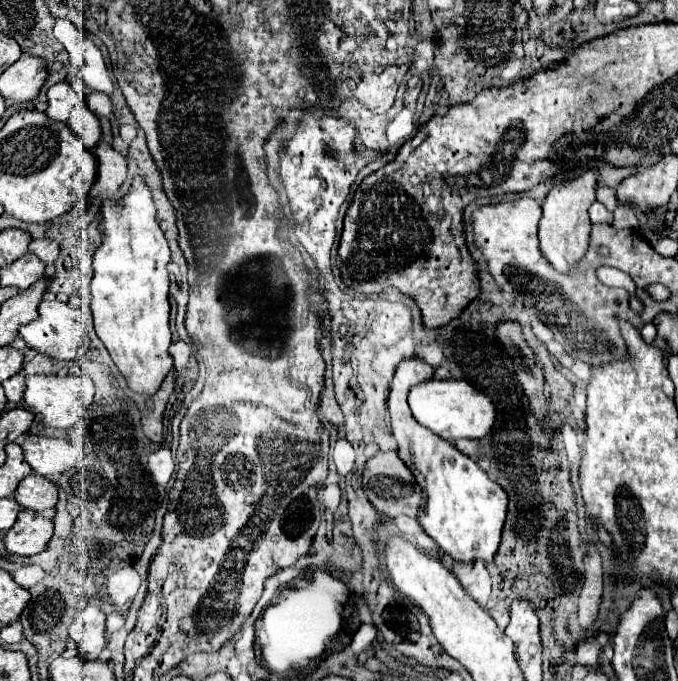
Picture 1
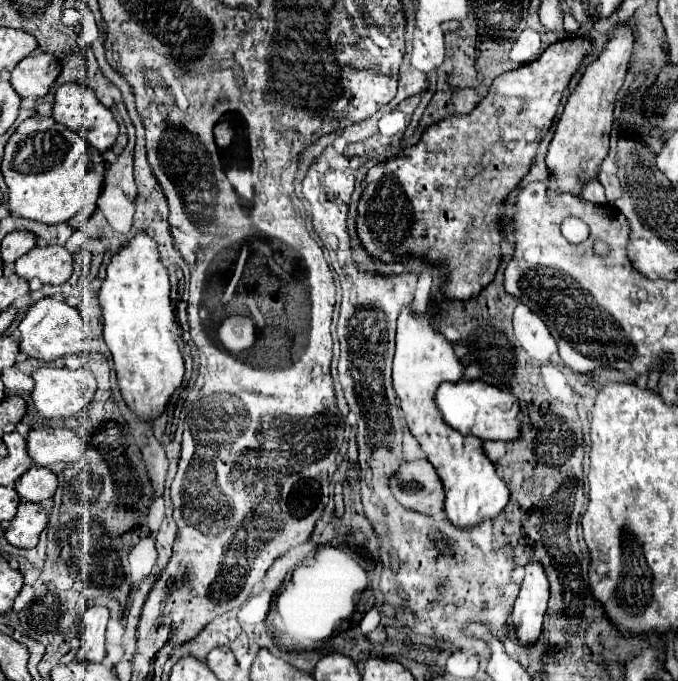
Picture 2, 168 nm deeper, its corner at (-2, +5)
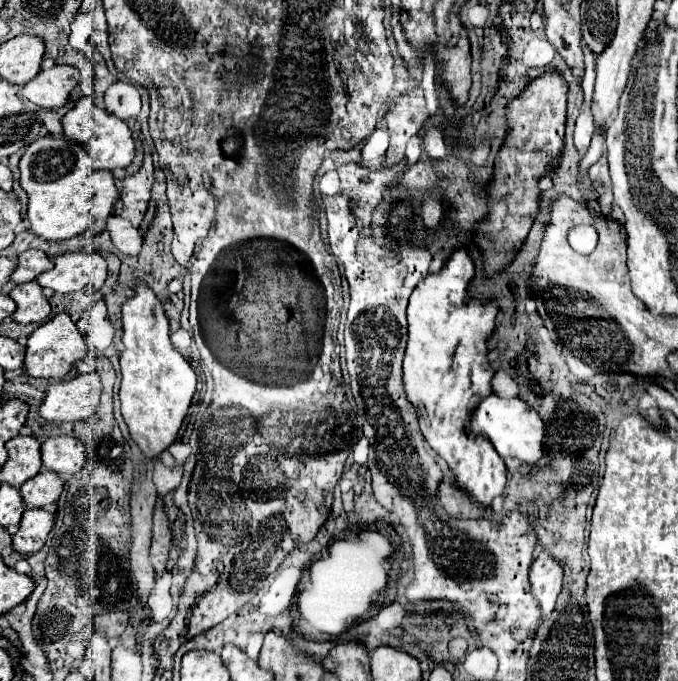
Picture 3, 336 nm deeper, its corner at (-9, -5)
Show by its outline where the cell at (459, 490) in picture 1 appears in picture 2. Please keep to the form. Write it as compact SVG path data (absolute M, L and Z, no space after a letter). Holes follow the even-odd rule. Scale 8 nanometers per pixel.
M430 304L424 314L414 312L410 306L402 308L398 316L398 334L396 334L396 356L392 382L400 398L400 406L406 414L406 424L422 450L426 452L428 462L436 468L442 478L446 492L446 514L452 524L460 528L476 526L484 518L496 518L502 508L508 504L510 492L504 480L496 474L494 464L484 452L484 442L474 436L464 436L454 432L438 412L434 404L434 392L442 382L458 382L464 378L464 366L454 354L452 342L434 326L434 316L438 306Z

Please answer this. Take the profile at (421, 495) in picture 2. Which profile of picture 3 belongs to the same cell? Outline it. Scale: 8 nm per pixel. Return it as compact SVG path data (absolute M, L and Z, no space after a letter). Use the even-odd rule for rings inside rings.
M449 474L439 482L437 498L451 518L479 518L483 514L479 506L473 506L473 502L469 502L469 498L465 498L465 494L461 494L457 486L453 486L453 478Z

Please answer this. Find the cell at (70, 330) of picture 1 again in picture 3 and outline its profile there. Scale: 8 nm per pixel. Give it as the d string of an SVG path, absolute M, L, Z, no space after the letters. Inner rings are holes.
M57 314L53 320L41 324L31 332L25 352L25 372L35 378L61 378L71 370L75 362L87 354L87 350L87 342L77 324L67 314Z

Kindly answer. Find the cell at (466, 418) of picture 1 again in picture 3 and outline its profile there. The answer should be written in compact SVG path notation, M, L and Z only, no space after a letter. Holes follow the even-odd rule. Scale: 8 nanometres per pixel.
M497 394L487 396L485 400L481 400L477 410L473 412L469 430L475 436L485 436L495 446L495 450L499 452L501 458L511 456L511 458L519 458L521 462L527 462L527 464L537 464L537 460L543 456L543 452L541 452L543 422L541 422L539 414L519 398L507 400L507 398L499 398Z

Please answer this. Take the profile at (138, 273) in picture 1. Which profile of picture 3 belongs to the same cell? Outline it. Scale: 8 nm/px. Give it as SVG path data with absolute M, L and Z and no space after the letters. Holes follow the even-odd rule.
M137 280L133 286L133 296L121 306L123 314L123 352L119 356L121 364L121 414L129 428L131 438L143 450L143 454L155 458L159 452L169 448L181 422L187 414L195 392L195 372L191 364L171 346L169 322L157 294L143 282Z

